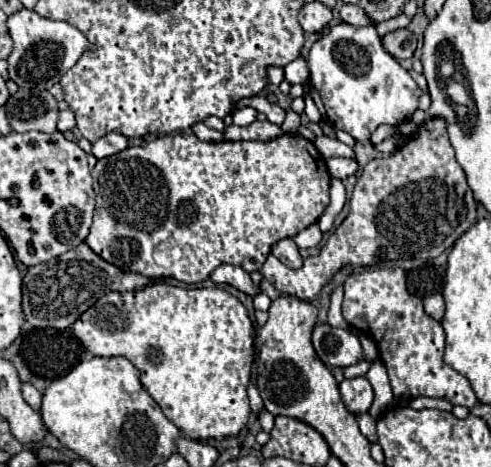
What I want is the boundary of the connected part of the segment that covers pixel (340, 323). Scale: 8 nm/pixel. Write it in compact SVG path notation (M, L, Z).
M338 286L332 294L332 304L330 304L330 310L328 310L328 324L336 326L336 328L350 330L348 322L342 316L342 286Z

